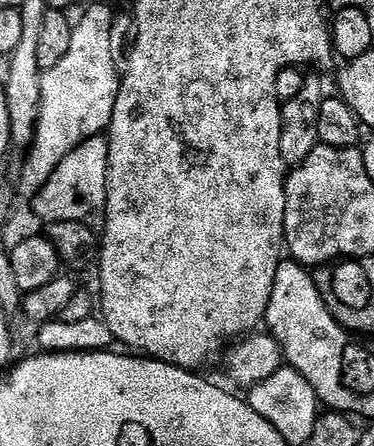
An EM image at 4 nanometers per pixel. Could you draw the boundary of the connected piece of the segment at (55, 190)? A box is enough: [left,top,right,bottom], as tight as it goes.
[33,135,110,222]

